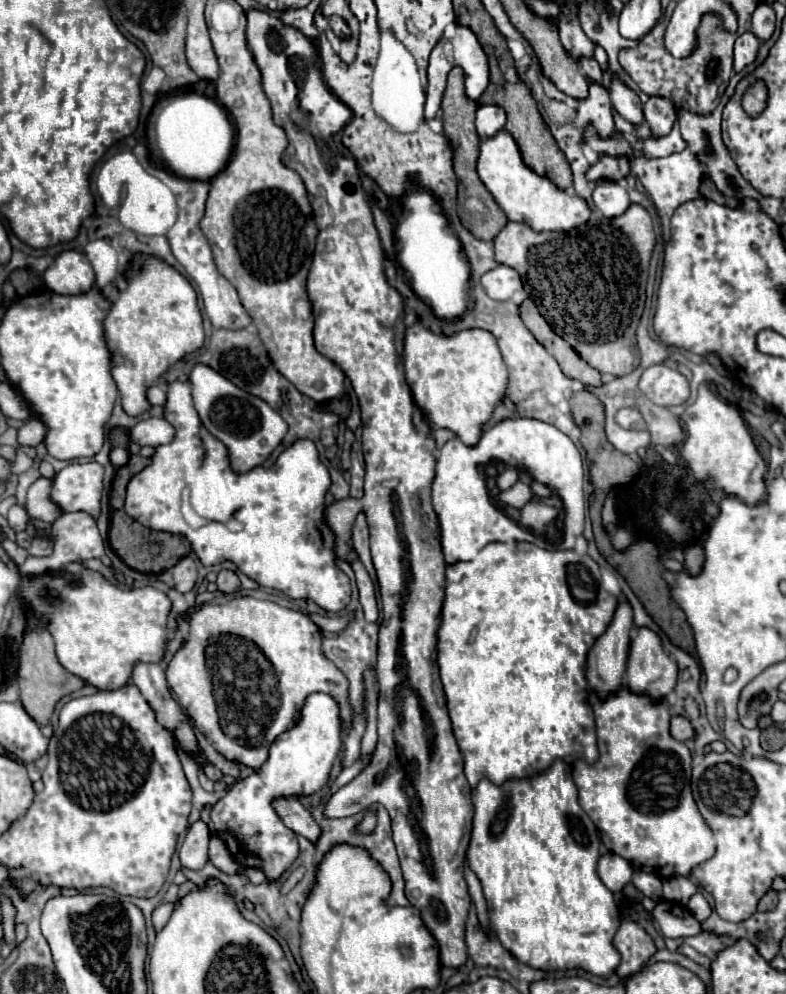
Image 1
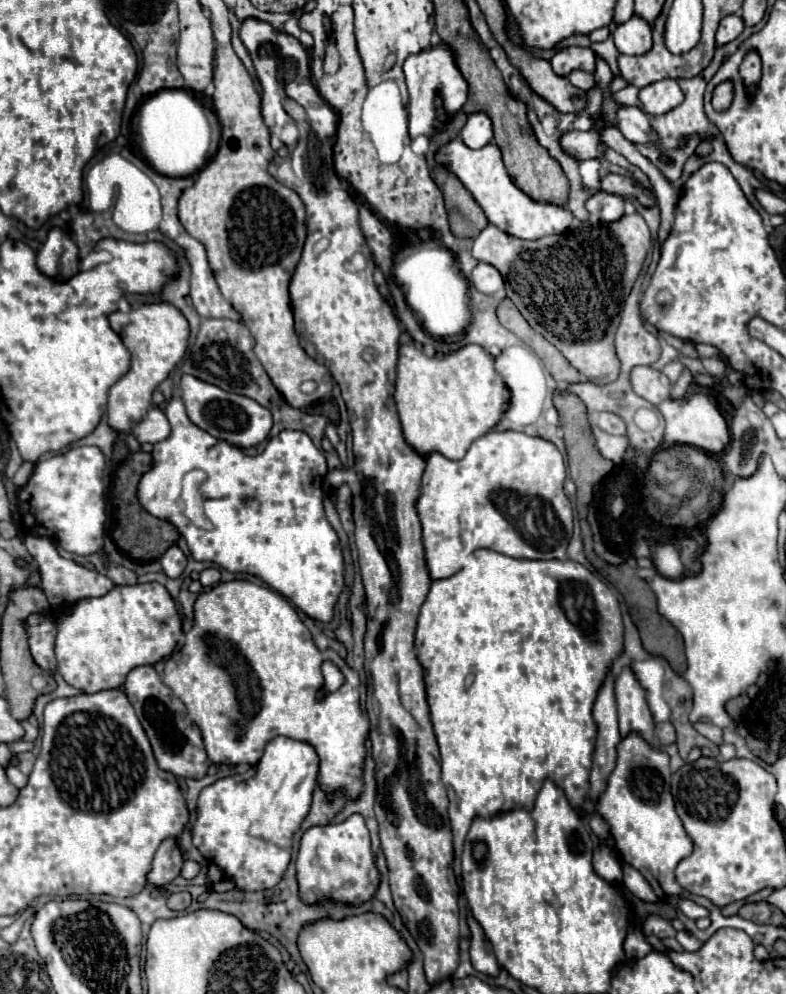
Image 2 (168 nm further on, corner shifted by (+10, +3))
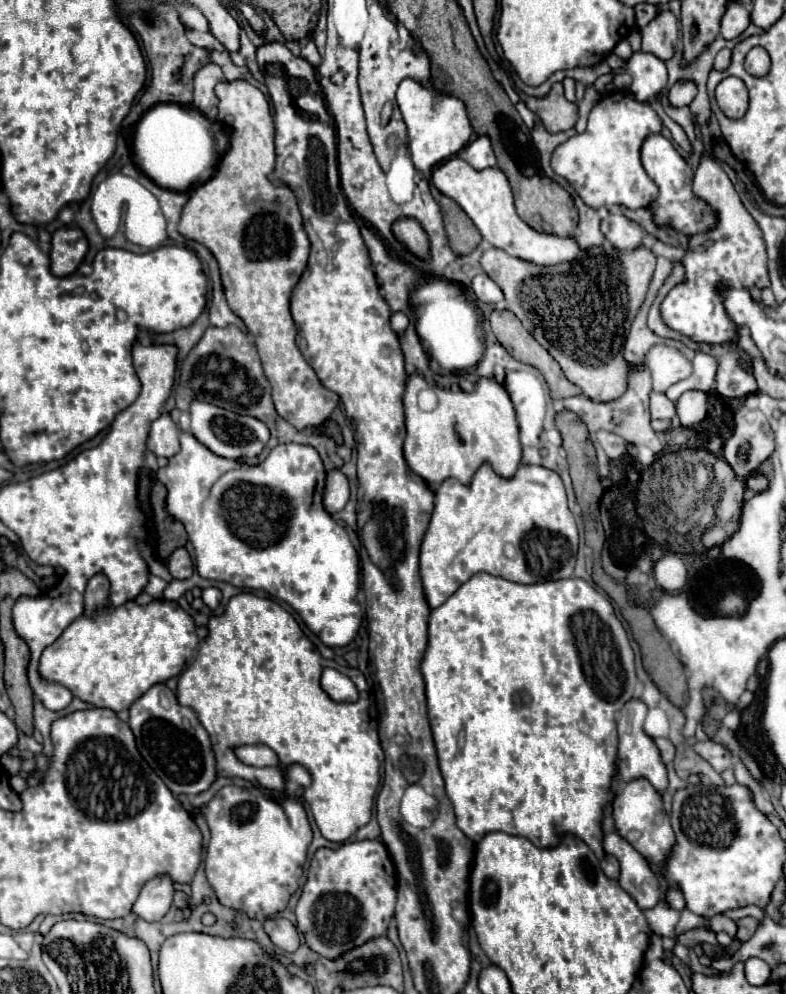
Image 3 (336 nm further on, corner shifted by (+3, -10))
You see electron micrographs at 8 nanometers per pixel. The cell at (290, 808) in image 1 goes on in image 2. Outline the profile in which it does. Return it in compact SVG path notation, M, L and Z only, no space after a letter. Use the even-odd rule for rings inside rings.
M352 815L344 823L312 827L302 835L296 859L296 877L300 899L306 905L318 901L334 901L344 905L362 905L374 899L380 885L380 871L370 847L370 835L362 815Z

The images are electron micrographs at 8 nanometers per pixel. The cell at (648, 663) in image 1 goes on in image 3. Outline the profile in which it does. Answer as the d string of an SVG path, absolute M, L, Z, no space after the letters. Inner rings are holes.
M631 698L615 716L617 730L619 730L619 766L617 778L619 782L629 782L633 778L647 778L659 792L667 788L667 768L659 756L659 748L655 746L653 738L649 738L643 730L643 722L647 716L647 706L639 698Z

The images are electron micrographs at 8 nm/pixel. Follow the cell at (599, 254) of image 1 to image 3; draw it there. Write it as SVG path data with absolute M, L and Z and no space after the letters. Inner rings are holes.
M639 246L631 252L617 250L611 254L607 254L603 248L589 248L583 250L579 258L555 266L537 266L509 256L499 248L489 248L481 256L481 268L491 280L499 284L509 310L523 322L525 330L529 330L531 336L559 362L567 380L577 384L595 402L611 402L625 392L627 364L623 360L621 348L629 332L629 322L633 322L639 306L643 304L655 270L655 254L649 248Z

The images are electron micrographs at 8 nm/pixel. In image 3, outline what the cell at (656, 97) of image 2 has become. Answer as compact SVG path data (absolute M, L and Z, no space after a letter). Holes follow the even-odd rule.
M677 82L669 94L667 94L667 100L673 108L681 108L681 106L689 106L691 100L695 98L697 94L697 88L693 82Z

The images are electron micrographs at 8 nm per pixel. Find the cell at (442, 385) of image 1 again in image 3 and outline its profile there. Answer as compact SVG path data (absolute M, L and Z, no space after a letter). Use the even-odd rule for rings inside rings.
M415 372L407 378L403 404L407 424L403 446L405 460L425 482L443 482L451 476L469 484L471 476L483 462L489 462L499 476L511 478L521 464L515 410L507 390L495 378L479 378L471 392L461 388L453 392L449 388L429 386L425 378Z

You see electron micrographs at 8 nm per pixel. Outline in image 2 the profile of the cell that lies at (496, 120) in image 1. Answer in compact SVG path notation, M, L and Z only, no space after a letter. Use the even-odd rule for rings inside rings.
M472 113L460 137L470 149L480 149L492 141L492 121L484 113Z

